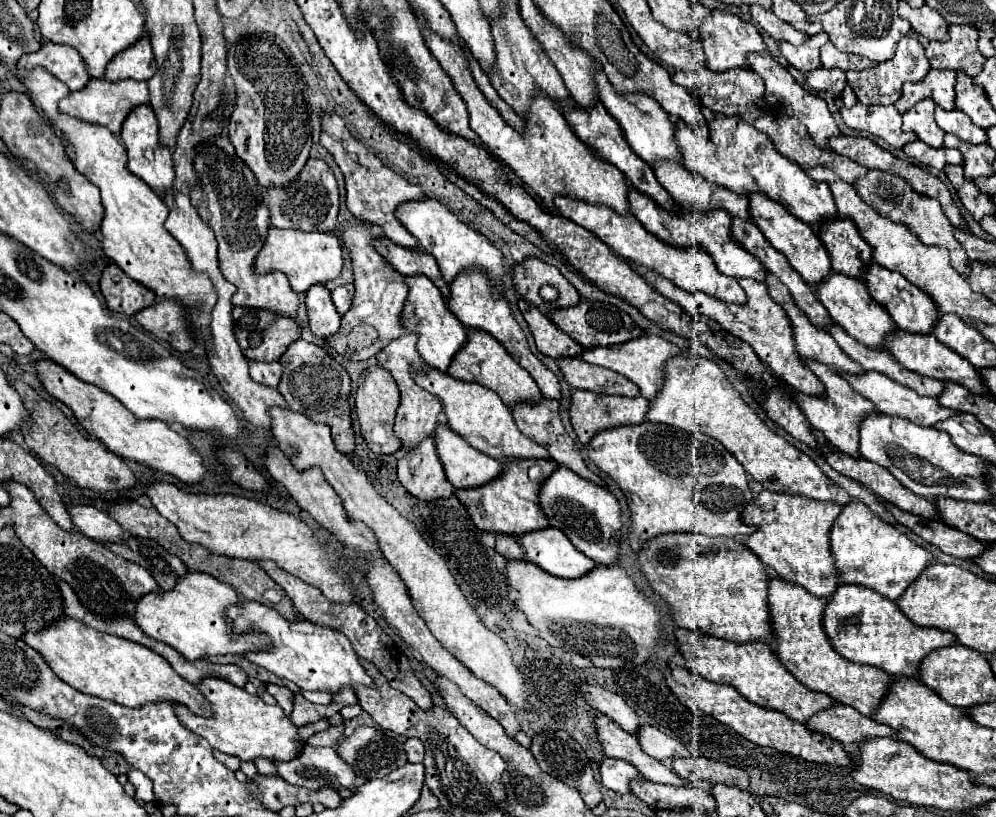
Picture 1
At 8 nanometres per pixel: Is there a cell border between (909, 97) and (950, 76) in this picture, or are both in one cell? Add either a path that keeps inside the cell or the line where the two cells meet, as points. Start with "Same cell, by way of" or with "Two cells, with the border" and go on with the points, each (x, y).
Same cell, by way of (914, 99), (921, 90)

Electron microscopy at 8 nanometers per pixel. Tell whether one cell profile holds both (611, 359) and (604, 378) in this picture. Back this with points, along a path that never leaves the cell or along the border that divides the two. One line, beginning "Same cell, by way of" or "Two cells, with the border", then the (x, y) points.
Two cells, with the border (580, 357), (586, 363), (604, 366), (606, 369), (621, 373), (639, 387), (641, 396)

